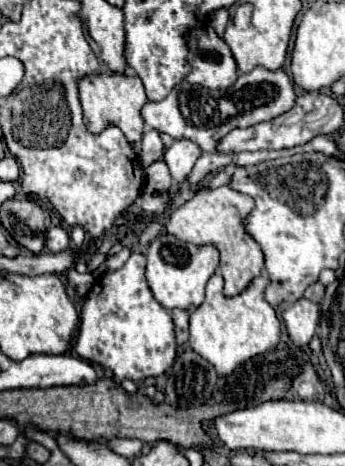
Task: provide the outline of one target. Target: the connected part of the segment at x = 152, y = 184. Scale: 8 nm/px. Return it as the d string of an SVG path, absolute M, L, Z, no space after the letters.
M155 161L153 165L145 167L145 193L149 195L163 195L171 189L173 179L165 161Z

